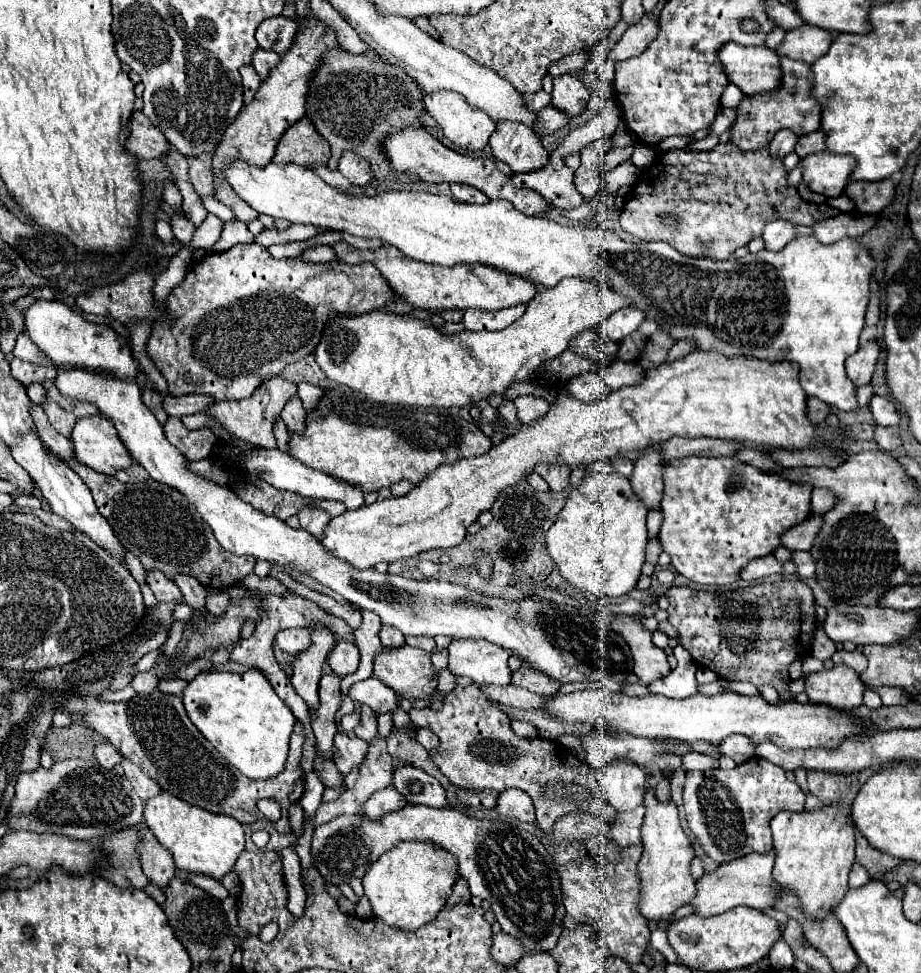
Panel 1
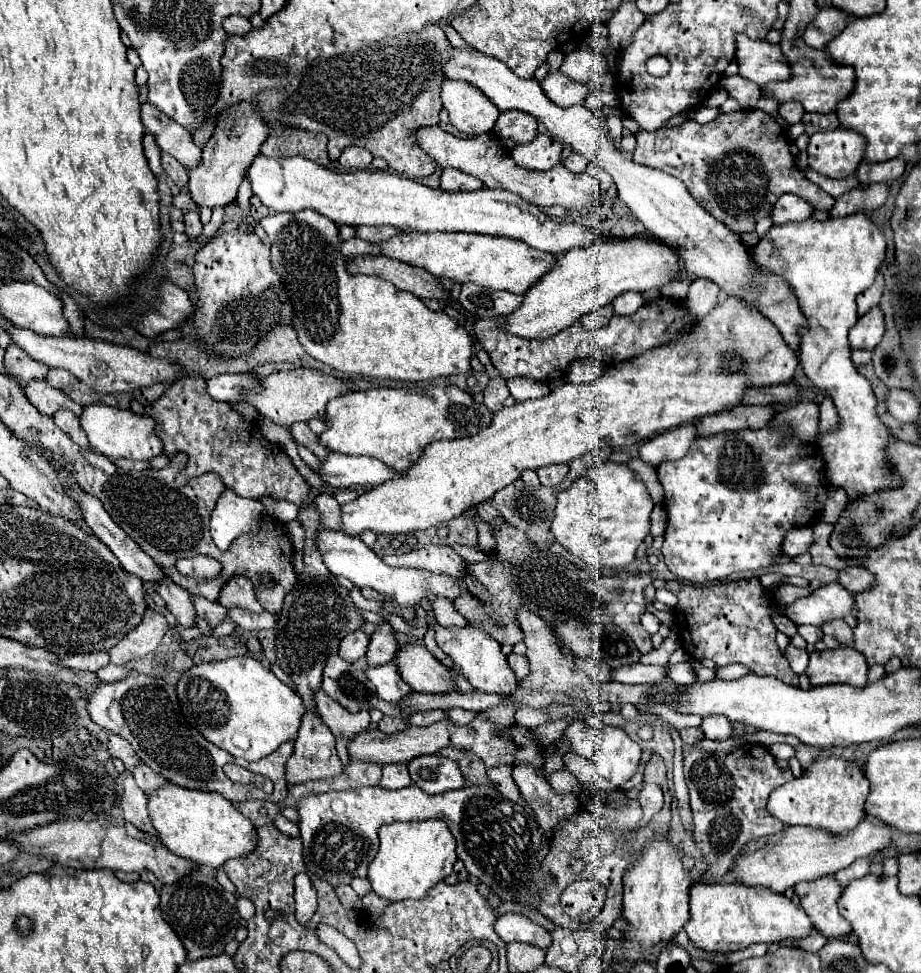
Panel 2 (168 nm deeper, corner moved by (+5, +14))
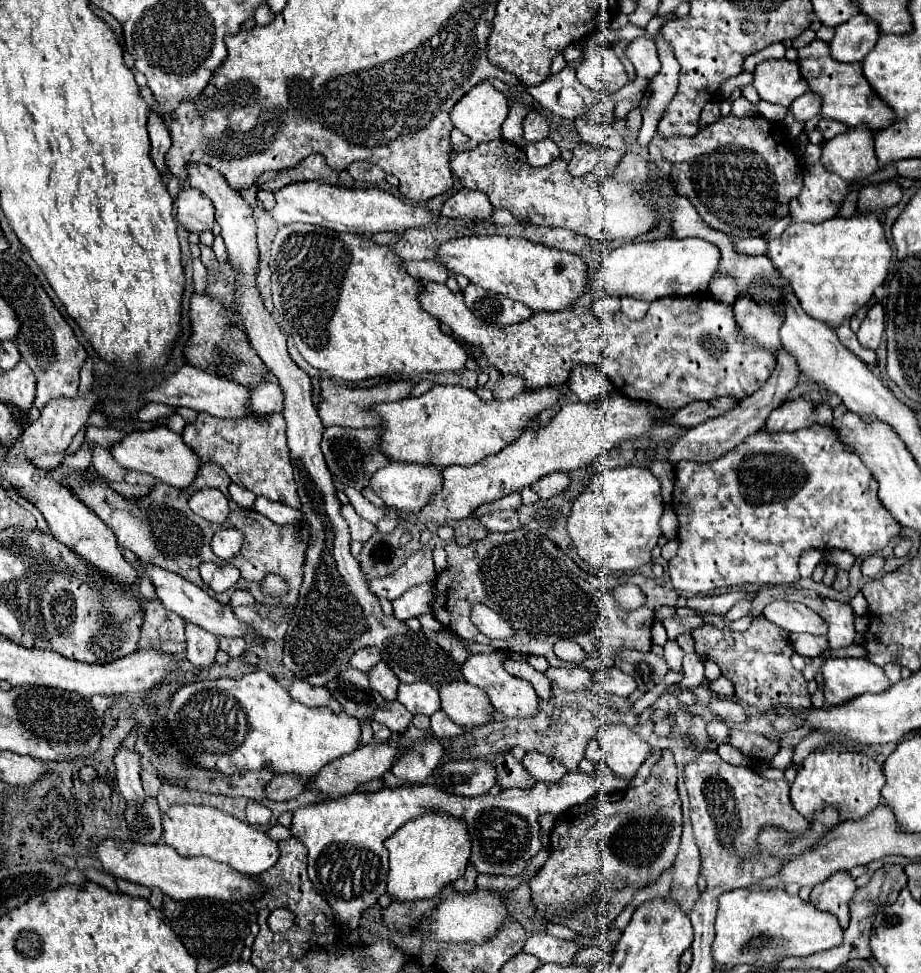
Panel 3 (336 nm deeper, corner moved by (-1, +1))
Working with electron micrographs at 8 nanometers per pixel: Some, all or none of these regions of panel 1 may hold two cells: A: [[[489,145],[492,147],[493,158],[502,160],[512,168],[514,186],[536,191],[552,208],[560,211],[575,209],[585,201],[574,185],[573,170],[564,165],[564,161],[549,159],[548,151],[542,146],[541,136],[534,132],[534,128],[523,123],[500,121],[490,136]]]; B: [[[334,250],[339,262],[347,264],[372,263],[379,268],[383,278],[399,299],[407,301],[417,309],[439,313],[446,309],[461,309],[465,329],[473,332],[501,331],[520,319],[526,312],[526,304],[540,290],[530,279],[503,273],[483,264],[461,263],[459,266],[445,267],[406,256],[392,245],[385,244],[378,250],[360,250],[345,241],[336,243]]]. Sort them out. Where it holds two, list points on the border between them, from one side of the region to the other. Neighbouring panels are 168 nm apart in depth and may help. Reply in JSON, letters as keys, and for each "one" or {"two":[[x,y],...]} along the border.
{"A":{"two":[[548,158],[543,166],[535,170],[513,173]]},"B":{"two":[[525,304],[513,304],[496,310],[471,307],[464,312]]}}

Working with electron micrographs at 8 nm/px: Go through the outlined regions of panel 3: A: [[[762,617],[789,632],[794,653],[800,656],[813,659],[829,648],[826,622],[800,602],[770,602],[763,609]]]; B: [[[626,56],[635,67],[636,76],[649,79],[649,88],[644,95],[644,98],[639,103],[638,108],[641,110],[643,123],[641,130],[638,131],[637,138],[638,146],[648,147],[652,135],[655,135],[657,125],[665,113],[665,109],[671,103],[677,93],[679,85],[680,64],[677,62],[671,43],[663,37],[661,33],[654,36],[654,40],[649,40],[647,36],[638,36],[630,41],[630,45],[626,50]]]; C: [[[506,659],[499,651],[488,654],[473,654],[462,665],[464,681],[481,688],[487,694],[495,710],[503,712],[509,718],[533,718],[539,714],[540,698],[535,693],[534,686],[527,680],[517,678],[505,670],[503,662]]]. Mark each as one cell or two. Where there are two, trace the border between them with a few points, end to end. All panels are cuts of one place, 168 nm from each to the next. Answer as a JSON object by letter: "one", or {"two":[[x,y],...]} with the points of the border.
{"A":{"two":[[789,633],[807,632],[826,635]]},"B":{"two":[[654,40],[656,54],[660,61],[660,69],[649,79]]},"C":"one"}

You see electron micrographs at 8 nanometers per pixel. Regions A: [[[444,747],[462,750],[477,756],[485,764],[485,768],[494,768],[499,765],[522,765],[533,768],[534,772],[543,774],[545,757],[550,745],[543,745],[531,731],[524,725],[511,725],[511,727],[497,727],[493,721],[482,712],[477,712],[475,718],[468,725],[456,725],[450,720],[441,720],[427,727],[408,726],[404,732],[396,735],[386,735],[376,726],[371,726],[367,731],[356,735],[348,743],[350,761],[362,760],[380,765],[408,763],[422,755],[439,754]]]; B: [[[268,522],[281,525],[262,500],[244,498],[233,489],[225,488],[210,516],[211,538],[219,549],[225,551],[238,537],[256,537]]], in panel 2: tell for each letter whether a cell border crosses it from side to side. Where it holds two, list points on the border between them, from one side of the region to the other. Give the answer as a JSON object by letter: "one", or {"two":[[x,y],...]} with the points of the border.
{"A":"one","B":"one"}

